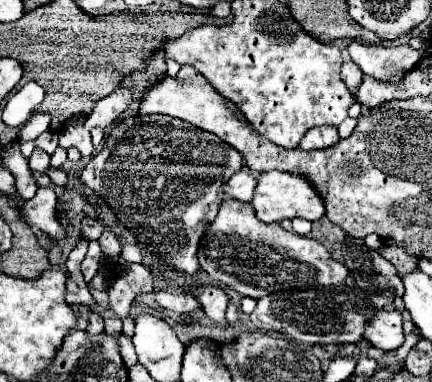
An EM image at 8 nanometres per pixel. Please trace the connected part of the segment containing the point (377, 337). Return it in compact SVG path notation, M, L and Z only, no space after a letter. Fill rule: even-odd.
M380 310L372 322L368 322L368 328L364 332L364 338L382 350L396 350L404 344L404 328L402 328L402 316L400 312L384 312Z

